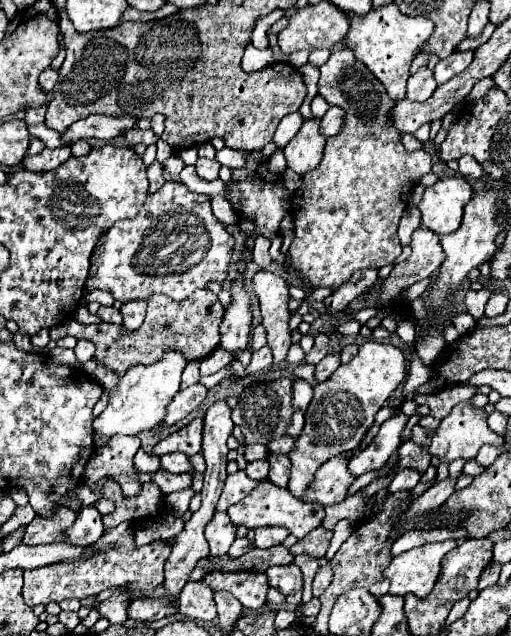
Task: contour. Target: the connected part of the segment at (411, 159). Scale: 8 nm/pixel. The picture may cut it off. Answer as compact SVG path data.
M342 45L336 47L320 71L322 75L318 81L318 93L330 105L344 109L346 115L344 127L338 135L326 139L322 161L314 171L308 171L302 177L302 185L292 199L294 239L290 245L290 263L308 275L314 287L340 287L354 271L368 267L380 269L390 265L402 253L396 229L406 209L404 199L410 197L410 191L420 181L420 177L430 173L432 159L424 149L410 153L402 147L402 135L392 127L390 119L396 101L388 97L384 85L368 71L368 67L364 67L364 63L356 63L350 49Z

